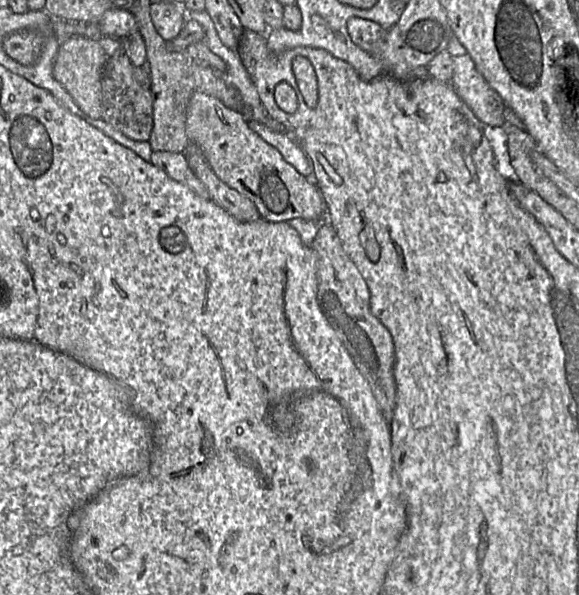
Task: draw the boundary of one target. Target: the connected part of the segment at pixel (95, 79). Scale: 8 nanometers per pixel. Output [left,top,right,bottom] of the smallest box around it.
[52,36,108,120]

